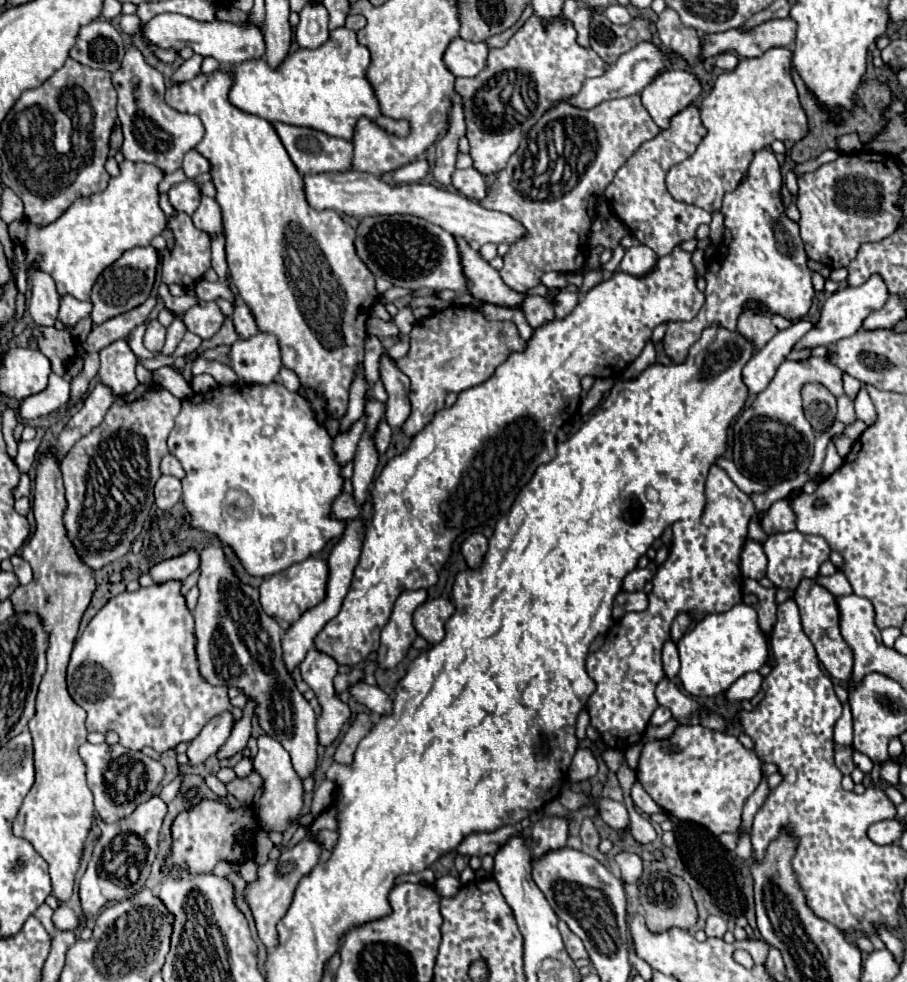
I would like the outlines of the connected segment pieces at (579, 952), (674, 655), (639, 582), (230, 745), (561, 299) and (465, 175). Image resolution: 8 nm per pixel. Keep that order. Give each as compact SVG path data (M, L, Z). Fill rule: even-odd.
M558 920L558 930L562 934L562 940L564 940L564 946L566 946L566 952L572 960L580 960L580 958L586 958L586 950L584 950L584 944L582 940L570 932L570 928L566 926L566 922Z
M668 640L668 642L664 644L664 650L662 650L662 664L664 664L666 676L676 678L678 668L680 668L680 660L678 660L678 648L676 648L674 640Z
M652 564L652 568L644 568L644 570L636 568L636 570L632 570L632 572L624 578L624 582L622 582L622 592L642 590L644 584L654 576L654 572L656 572L656 566L654 566L654 564Z
M248 700L242 720L234 724L228 742L218 750L218 758L232 758L236 752L242 752L246 748L246 742L248 742L250 732L252 732L252 728L250 728L250 718L252 716L254 716L254 704Z
M562 290L556 296L556 316L564 318L568 312L572 312L572 308L578 304L578 292L568 292Z
M476 168L456 170L452 174L452 184L458 192L462 192L466 198L482 200L487 194L487 187L484 184L484 176Z

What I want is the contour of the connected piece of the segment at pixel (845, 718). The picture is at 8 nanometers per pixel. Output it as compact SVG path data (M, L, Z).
M844 704L844 712L842 712L840 720L836 722L834 740L836 740L836 744L852 746L852 714L850 714L850 706L848 704Z

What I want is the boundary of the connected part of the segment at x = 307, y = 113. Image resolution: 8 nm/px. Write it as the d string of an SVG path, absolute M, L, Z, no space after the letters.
M342 26L342 28L332 30L330 38L320 48L316 48L316 50L302 48L302 50L296 50L294 54L290 54L280 64L278 70L268 68L264 58L238 64L232 70L234 84L230 88L230 102L236 108L240 108L240 110L244 110L248 114L260 116L260 118L264 118L268 122L284 122L284 124L292 124L292 126L308 126L308 128L320 130L320 132L324 132L328 136L336 136L336 138L344 138L344 140L352 140L354 130L356 130L356 122L362 116L370 118L382 130L404 138L410 132L410 122L408 120L394 120L394 118L388 118L388 116L382 114L380 104L378 104L376 94L374 94L374 88L368 82L368 78L366 78L370 62L372 62L370 52L368 52L368 48L364 48L358 42L356 32Z

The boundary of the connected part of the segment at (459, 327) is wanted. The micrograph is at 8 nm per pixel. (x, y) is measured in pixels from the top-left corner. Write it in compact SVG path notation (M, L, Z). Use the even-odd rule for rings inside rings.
M452 306L434 312L430 318L416 322L410 332L407 357L399 359L398 368L410 379L409 400L412 413L402 424L406 436L414 436L444 408L448 392L462 392L488 380L496 366L502 364L510 352L524 350L526 342L518 336L512 322L488 322L480 310L470 306Z

